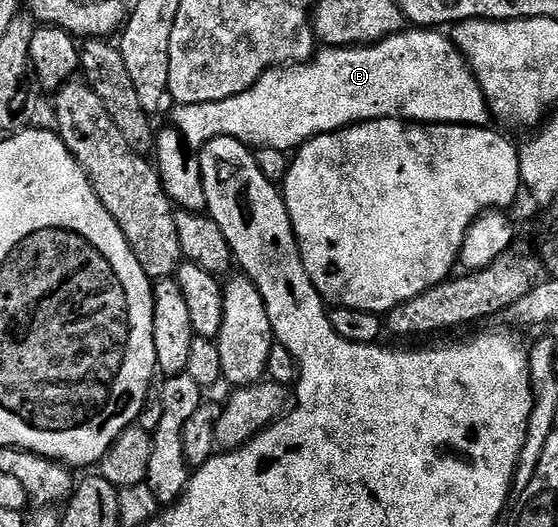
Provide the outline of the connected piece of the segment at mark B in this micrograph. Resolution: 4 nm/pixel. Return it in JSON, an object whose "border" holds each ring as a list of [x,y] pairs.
{"border":[[[406,28],[399,34],[392,34],[389,38],[383,38],[379,42],[371,42],[367,46],[330,46],[328,49],[331,52],[331,56],[325,56],[325,58],[333,58],[331,68],[325,68],[331,60],[325,60],[325,62],[319,60],[315,66],[311,64],[311,68],[303,68],[303,70],[300,70],[296,64],[268,70],[254,86],[247,88],[247,92],[239,92],[227,100],[204,102],[203,104],[187,104],[186,106],[174,105],[172,107],[174,109],[172,125],[181,133],[181,137],[185,139],[185,145],[190,148],[205,146],[213,138],[238,138],[240,142],[244,142],[250,148],[266,146],[267,148],[275,148],[276,150],[284,150],[286,152],[296,151],[298,146],[302,146],[304,142],[320,134],[330,134],[333,130],[344,130],[346,126],[352,126],[359,122],[369,122],[373,118],[399,118],[409,124],[488,127],[491,122],[489,106],[485,103],[485,97],[479,88],[473,69],[469,67],[465,62],[465,57],[457,50],[457,45],[453,43],[452,37],[445,35],[444,38],[441,34],[444,33],[437,28]]]}

